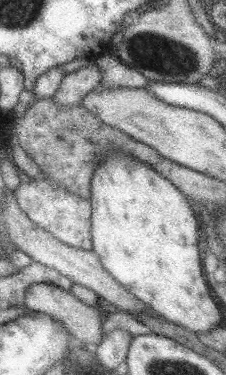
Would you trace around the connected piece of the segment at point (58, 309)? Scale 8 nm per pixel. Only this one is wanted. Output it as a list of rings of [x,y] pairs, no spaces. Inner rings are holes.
[[[46,283],[32,284],[24,298],[28,310],[43,312],[59,320],[84,345],[96,348],[104,336],[104,318],[97,307],[80,302],[71,292]]]

